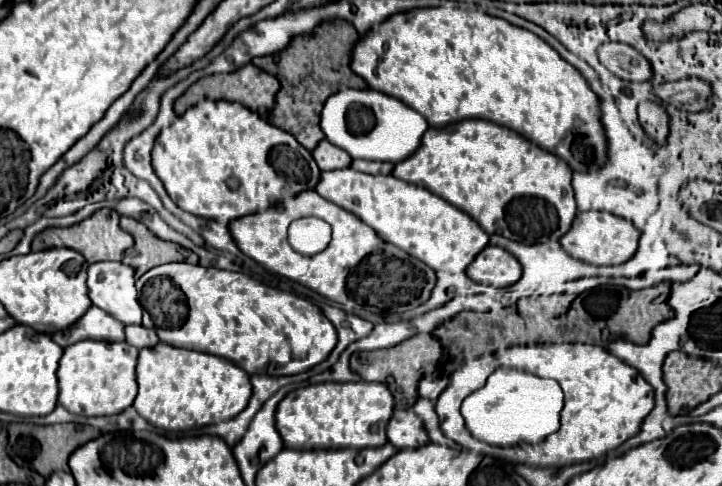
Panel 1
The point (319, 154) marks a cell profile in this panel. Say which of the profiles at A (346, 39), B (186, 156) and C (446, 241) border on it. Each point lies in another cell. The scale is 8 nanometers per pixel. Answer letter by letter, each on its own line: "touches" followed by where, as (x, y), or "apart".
A: touches (317, 144)
B: touches (315, 161)
C: touches (336, 169)

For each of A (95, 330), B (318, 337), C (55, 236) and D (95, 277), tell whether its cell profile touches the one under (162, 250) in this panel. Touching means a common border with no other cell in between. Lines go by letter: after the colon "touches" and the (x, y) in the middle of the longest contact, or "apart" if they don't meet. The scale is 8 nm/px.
A: apart
B: touches (173, 261)
C: touches (129, 233)
D: touches (131, 267)

